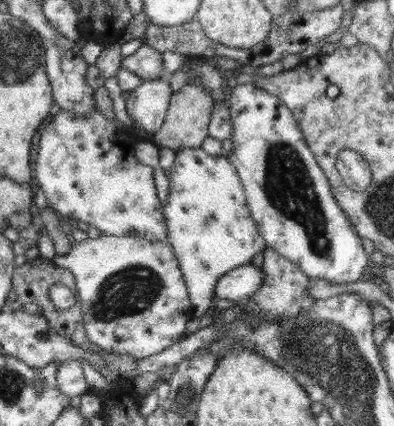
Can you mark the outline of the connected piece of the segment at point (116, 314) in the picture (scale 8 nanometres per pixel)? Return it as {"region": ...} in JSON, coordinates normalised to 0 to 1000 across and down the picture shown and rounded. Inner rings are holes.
{"region":[[[259,547],[249,559],[183,573],[173,596],[142,599],[132,617],[188,646],[221,793],[264,826],[330,833],[350,845],[401,831],[470,791],[472,758],[490,746],[492,728],[452,608],[426,563],[376,566],[350,554],[289,556]]]}

